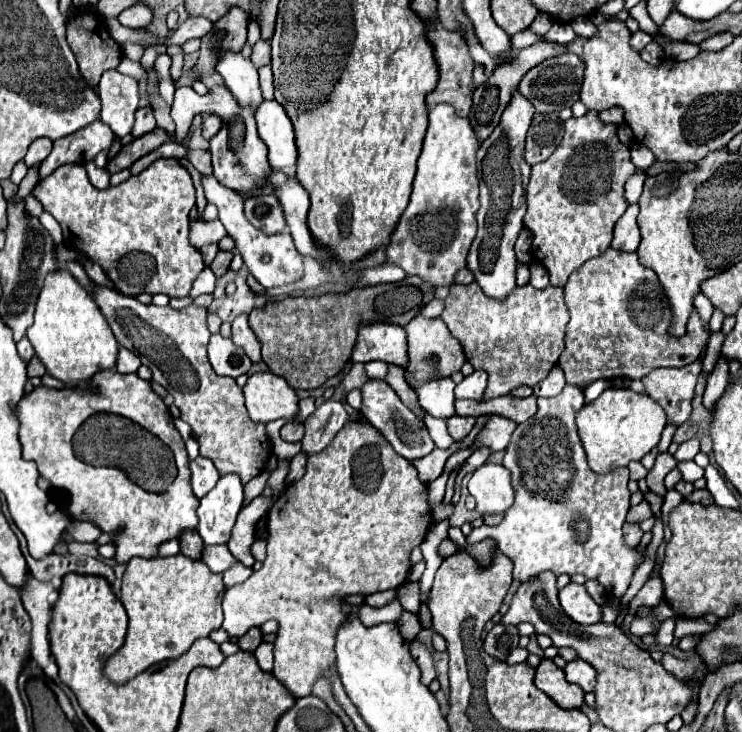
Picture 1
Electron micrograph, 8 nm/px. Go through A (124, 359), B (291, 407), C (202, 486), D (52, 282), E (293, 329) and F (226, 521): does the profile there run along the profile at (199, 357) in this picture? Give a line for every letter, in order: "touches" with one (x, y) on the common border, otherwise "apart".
A: touches (132, 352)
B: touches (246, 411)
C: touches (212, 462)
D: touches (103, 315)
E: apart
F: touches (236, 474)

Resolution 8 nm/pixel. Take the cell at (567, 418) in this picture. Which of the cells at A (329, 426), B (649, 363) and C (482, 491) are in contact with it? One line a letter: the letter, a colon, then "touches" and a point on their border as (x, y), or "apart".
A: apart
B: touches (572, 384)
C: touches (511, 487)

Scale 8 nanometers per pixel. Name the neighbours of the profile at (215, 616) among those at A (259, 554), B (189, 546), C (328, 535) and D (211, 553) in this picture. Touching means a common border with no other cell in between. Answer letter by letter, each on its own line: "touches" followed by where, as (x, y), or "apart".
A: apart
B: touches (189, 556)
C: touches (221, 608)
D: touches (210, 568)

